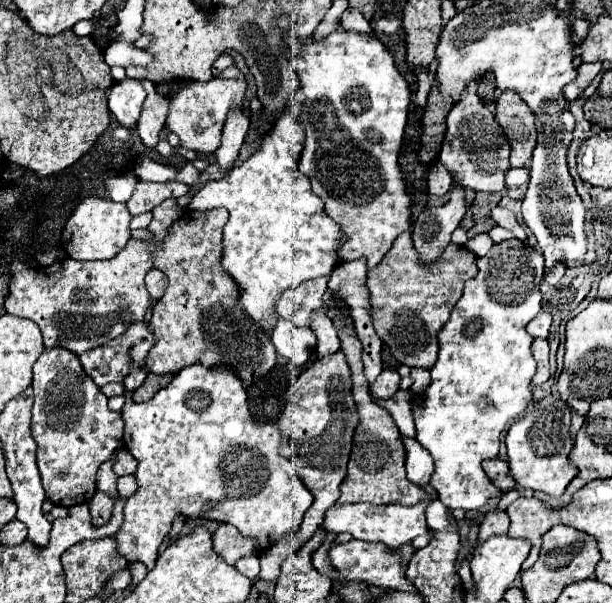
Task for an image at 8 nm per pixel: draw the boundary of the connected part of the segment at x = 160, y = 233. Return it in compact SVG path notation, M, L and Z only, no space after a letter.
M165 199L151 213L153 213L153 221L149 223L149 229L155 233L155 245L161 245L169 227L183 215L183 209L179 207L177 199Z

